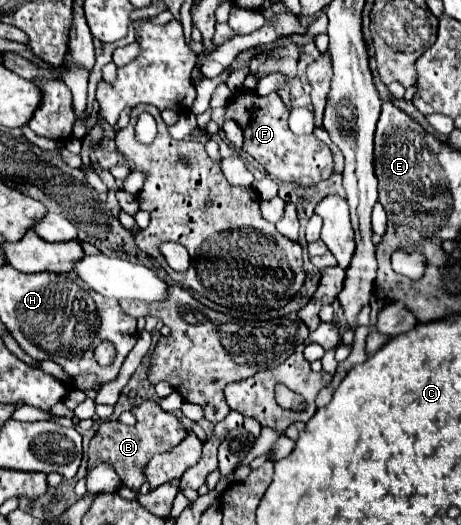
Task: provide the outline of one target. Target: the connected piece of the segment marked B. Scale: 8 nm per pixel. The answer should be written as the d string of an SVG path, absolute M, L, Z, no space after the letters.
M144 402L140 406L136 406L134 410L136 416L136 424L134 426L124 426L116 420L106 420L100 424L96 436L90 440L90 450L88 450L88 468L104 462L110 464L116 474L120 476L122 484L132 488L134 492L140 490L140 486L144 484L144 474L142 468L144 464L156 454L156 452L168 452L172 450L176 444L180 444L186 438L186 428L182 426L182 422L170 414L164 412L156 402Z

